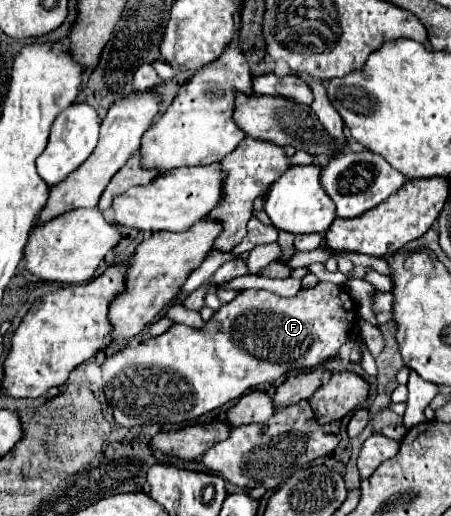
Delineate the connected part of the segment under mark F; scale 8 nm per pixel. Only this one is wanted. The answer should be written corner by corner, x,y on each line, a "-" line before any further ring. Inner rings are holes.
318,283
314,289
300,289
296,297
284,299
262,289
244,289
230,303
222,305
214,317
200,329
172,325
166,333
142,341
138,347
124,347
102,365
104,395
116,395
116,423
120,427
140,427
146,423
184,423
216,407
242,397
248,389
262,383
274,383
292,369
310,369
338,353
346,343
356,319
354,301
346,287

